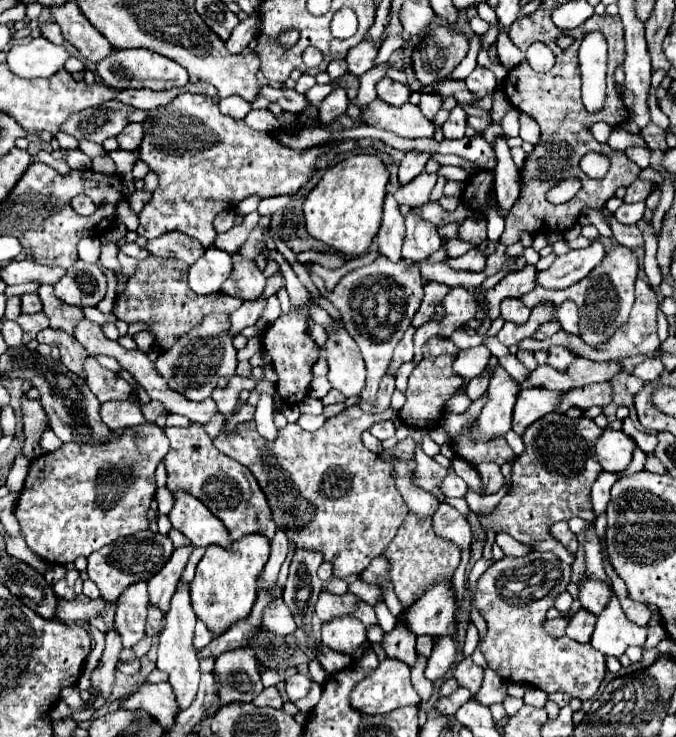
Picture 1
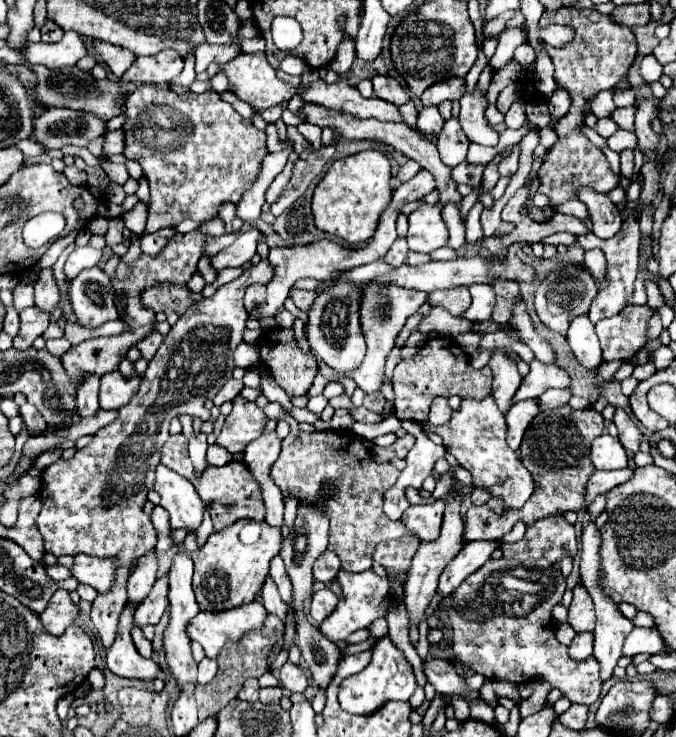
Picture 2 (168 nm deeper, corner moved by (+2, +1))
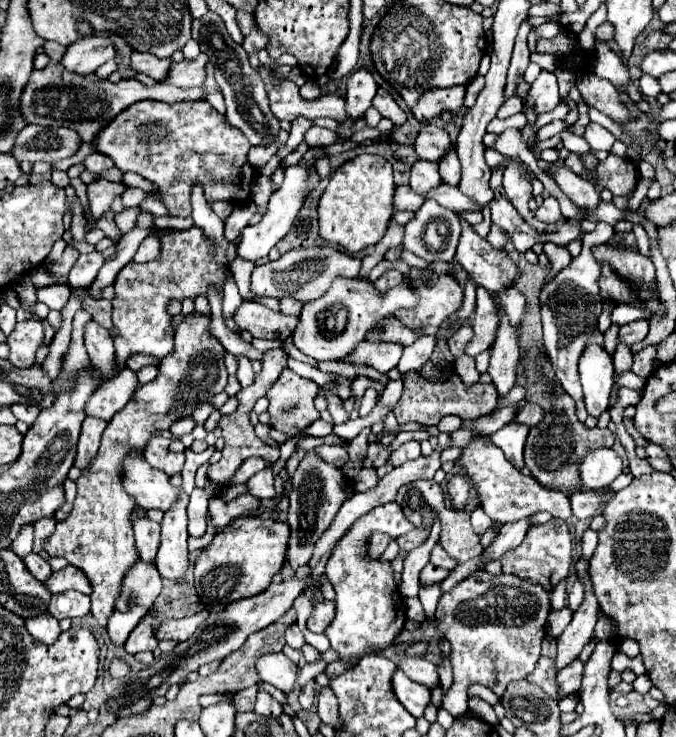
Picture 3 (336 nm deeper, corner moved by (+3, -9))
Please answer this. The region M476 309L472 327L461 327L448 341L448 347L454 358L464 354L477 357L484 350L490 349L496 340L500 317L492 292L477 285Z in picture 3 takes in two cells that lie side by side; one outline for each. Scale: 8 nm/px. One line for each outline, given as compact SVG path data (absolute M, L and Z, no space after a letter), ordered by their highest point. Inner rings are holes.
M477 285L476 309L474 311L474 338L472 343L465 347L468 356L477 357L484 350L490 349L496 340L500 317L492 292Z
M461 327L448 341L448 347L454 358L460 358L465 353L465 347L472 343L474 331L472 327Z

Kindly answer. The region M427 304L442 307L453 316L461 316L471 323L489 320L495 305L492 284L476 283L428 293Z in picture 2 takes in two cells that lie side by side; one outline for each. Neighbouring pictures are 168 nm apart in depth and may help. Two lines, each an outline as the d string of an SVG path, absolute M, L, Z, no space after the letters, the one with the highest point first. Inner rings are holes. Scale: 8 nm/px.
M476 283L469 287L471 304L460 316L471 323L489 320L495 305L495 294L492 284Z
M457 286L457 288L435 290L428 293L427 304L433 307L442 307L451 315L459 317L468 310L471 304L469 287Z

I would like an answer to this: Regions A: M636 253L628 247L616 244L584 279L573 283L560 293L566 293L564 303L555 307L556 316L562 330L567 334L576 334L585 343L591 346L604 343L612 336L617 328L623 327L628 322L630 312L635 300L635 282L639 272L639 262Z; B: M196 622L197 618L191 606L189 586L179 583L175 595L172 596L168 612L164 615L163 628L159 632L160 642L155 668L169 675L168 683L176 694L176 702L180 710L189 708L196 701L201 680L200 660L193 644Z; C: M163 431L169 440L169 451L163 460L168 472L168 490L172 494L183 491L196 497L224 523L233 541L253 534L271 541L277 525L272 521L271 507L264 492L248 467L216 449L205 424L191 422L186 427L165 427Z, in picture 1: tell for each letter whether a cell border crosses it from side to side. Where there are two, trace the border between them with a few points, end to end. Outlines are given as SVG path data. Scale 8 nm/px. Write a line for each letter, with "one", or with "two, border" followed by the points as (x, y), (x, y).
A: two, border (572, 300), (578, 311), (579, 335)
B: one
C: one

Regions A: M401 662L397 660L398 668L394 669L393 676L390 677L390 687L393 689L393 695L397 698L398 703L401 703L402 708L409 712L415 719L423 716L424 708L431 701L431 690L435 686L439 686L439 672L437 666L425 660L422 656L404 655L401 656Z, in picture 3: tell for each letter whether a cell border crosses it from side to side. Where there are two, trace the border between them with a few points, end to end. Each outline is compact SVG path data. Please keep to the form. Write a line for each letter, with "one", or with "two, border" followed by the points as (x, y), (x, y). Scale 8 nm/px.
A: two, border (398, 668), (414, 681), (422, 683), (430, 691)

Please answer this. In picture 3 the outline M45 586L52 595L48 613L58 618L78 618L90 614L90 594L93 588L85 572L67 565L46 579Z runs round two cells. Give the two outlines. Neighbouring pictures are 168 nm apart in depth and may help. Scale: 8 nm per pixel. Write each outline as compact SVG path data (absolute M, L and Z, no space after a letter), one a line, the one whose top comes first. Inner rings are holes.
M72 565L65 566L59 572L53 572L53 575L46 579L45 586L50 590L51 595L62 594L69 590L81 592L87 596L93 593L93 588L85 572Z
M74 590L52 595L48 613L58 618L78 618L90 614L90 596Z

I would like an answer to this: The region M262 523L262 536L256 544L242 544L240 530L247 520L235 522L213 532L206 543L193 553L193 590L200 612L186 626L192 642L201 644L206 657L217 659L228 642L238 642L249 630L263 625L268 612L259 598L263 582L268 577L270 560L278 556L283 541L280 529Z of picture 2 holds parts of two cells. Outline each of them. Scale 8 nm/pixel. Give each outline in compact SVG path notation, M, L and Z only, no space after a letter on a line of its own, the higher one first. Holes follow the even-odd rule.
M247 520L235 522L227 528L213 532L206 543L193 553L193 590L200 609L219 613L222 610L250 605L260 596L263 582L268 577L270 560L278 556L283 541L280 529L262 523L262 536L256 544L242 544L240 530Z
M258 597L250 605L211 613L200 610L186 626L186 634L192 642L201 644L206 657L217 659L220 650L228 642L238 642L249 630L263 625L268 612Z

